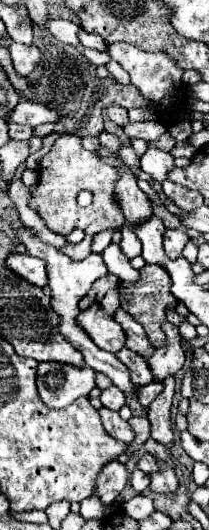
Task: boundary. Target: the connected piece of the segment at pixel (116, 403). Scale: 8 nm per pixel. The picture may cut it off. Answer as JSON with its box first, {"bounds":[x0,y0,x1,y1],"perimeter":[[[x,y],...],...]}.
{"bounds":[101,385,123,411],"perimeter":[[[115,385],[107,387],[107,389],[101,393],[101,403],[103,403],[103,407],[107,407],[107,409],[119,411],[119,409],[123,407],[123,393],[121,393],[121,389],[117,389]]]}

